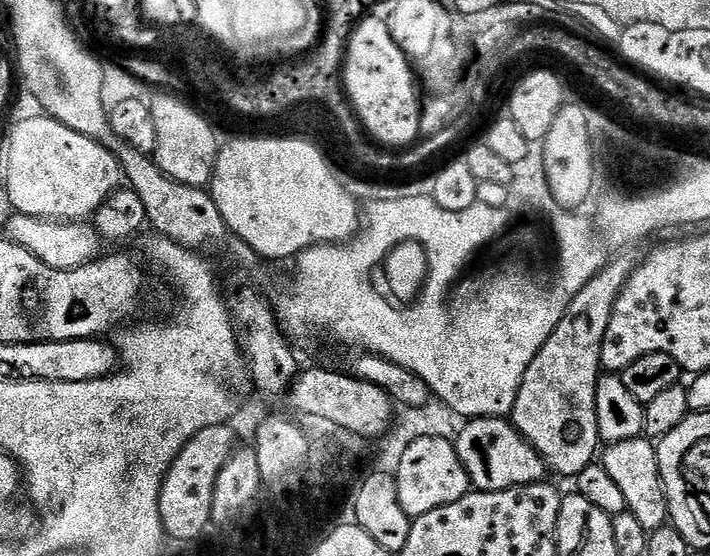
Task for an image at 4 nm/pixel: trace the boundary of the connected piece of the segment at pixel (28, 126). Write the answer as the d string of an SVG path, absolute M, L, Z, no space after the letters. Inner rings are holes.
M46 115L20 119L8 134L6 173L4 179L9 200L15 213L61 222L80 222L91 217L102 202L121 187L123 172L111 149L88 139L65 124Z

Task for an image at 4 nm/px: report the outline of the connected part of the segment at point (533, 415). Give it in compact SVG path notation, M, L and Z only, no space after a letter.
M624 256L609 259L608 265L570 302L562 322L558 322L554 334L546 346L538 350L522 378L518 398L510 413L511 423L532 443L534 450L538 450L545 465L560 476L575 478L601 451L596 387L602 375L602 346L610 326L612 307L632 277L633 267L633 261Z

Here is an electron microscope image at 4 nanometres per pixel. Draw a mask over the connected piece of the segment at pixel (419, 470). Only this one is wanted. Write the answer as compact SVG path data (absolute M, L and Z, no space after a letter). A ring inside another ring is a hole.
M418 438L416 442L411 442L402 455L395 477L398 502L402 502L402 510L413 518L450 506L450 502L458 502L470 491L468 472L458 458L455 443L442 438Z

